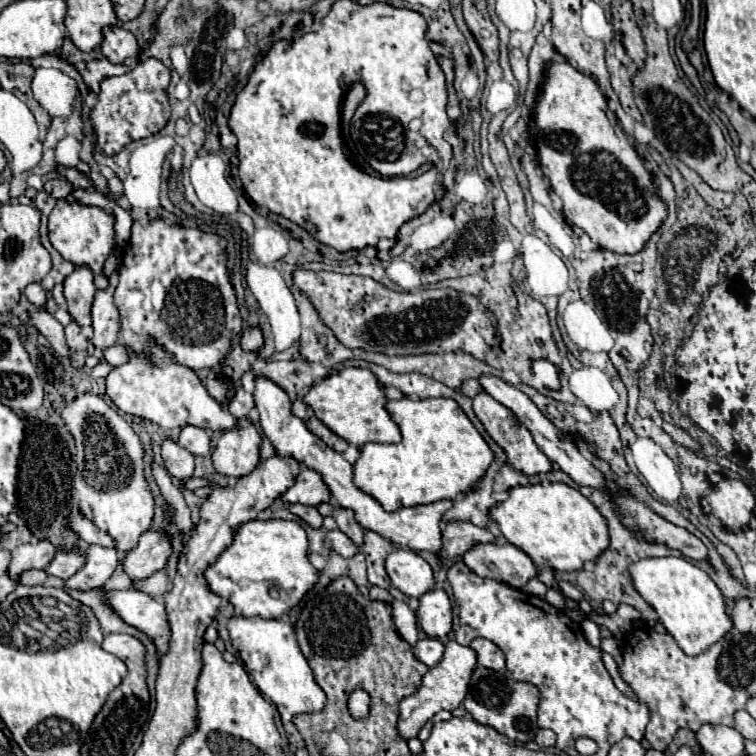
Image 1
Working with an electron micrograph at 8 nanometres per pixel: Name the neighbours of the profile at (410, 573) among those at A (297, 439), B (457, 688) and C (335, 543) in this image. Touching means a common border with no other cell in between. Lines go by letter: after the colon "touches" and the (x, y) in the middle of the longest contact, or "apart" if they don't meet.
A: touches (407, 547)
B: apart
C: apart

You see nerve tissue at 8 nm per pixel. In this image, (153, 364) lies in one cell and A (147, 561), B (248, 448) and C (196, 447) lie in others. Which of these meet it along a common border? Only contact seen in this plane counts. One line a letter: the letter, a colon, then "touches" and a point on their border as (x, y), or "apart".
A: apart
B: touches (228, 429)
C: touches (196, 426)

